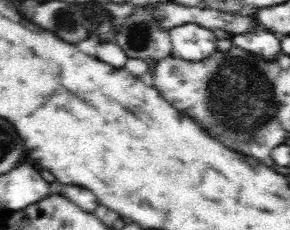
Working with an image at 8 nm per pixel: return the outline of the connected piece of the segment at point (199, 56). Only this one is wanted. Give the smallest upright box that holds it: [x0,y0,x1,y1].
[170,23,218,63]

